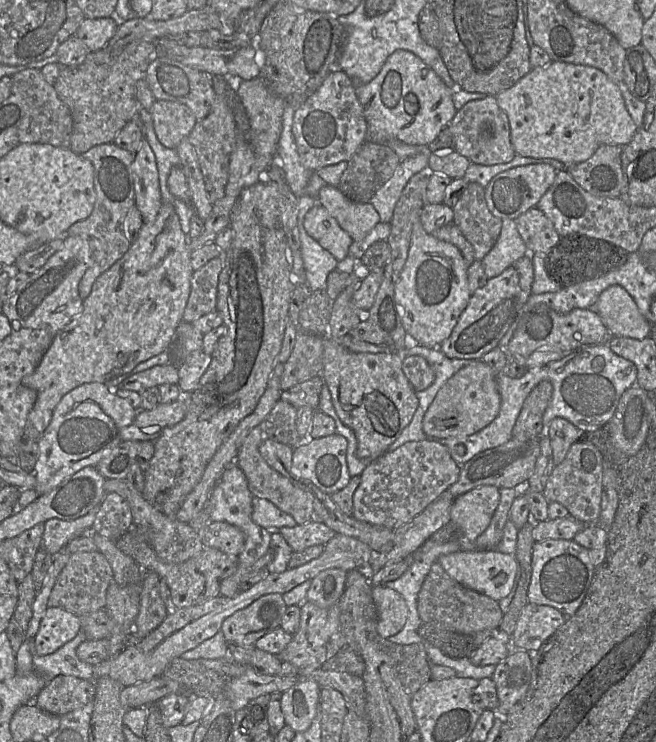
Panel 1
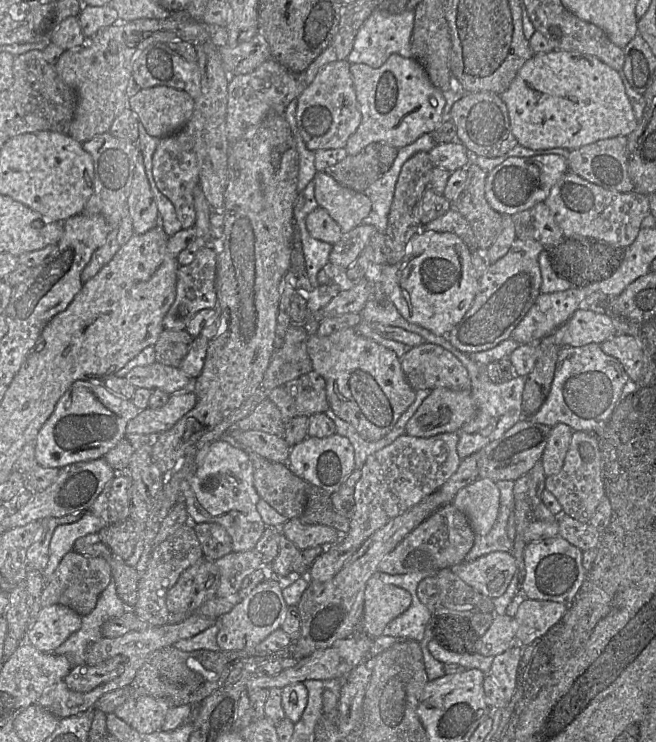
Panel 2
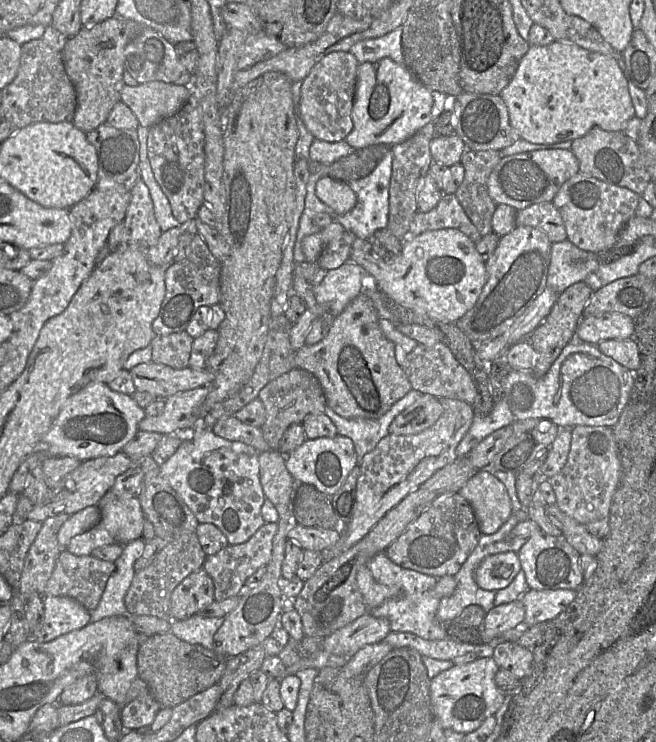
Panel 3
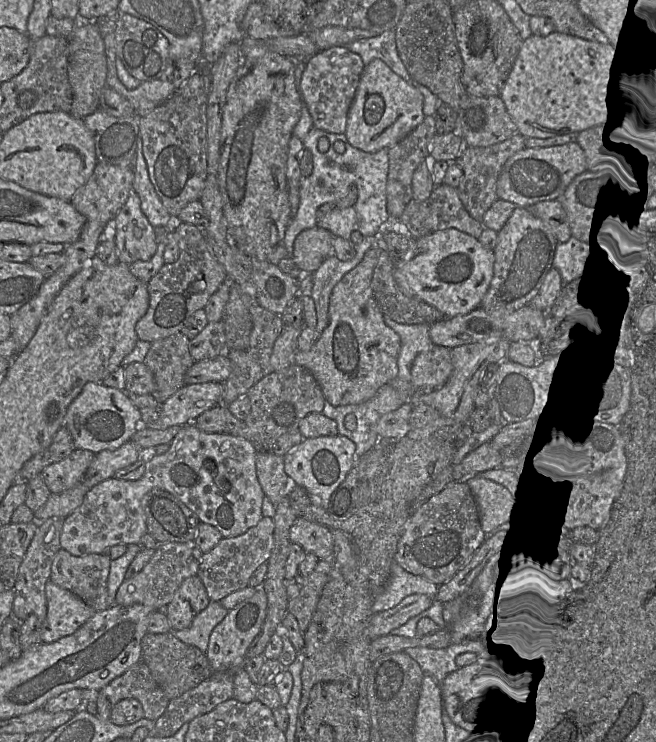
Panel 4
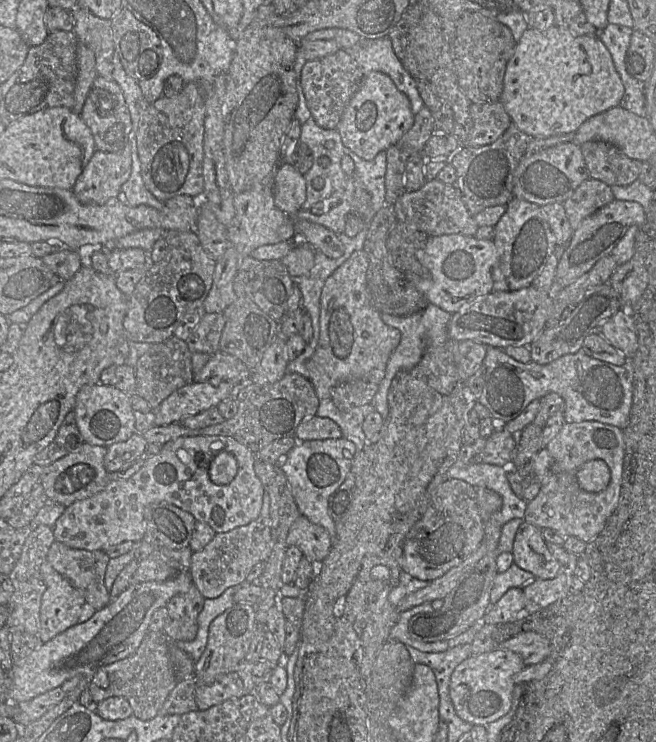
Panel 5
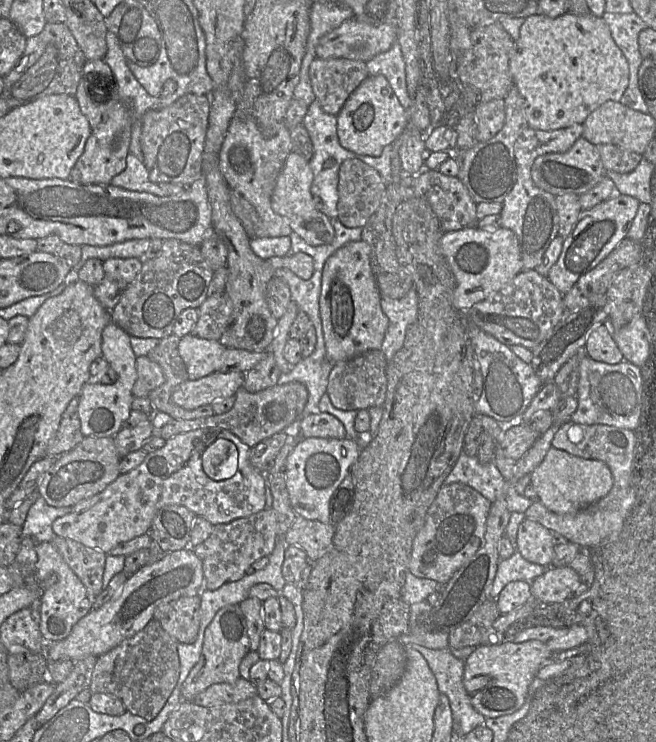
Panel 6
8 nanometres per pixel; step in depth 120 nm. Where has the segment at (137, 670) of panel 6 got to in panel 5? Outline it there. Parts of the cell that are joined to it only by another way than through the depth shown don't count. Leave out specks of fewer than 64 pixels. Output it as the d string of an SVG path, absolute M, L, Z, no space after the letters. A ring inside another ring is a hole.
M149 630L134 654L99 669L88 688L95 704L107 698L122 697L129 702L134 717L142 721L155 718L178 683L169 655L169 641L163 631Z

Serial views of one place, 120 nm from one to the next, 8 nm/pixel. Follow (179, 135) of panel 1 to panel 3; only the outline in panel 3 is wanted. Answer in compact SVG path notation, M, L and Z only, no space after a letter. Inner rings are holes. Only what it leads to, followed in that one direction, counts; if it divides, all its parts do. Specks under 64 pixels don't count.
M151 81L131 87L123 85L120 100L135 114L139 125L150 128L177 113L190 97L190 87Z

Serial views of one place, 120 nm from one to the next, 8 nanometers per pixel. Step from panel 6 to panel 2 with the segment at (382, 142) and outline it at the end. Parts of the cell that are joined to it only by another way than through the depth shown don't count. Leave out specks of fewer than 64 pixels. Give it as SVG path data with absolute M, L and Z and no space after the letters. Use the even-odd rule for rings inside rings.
M392 54L378 68L364 63L350 66L361 113L361 123L347 140L348 155L356 155L374 142L383 142L397 149L413 144L425 133L432 133L444 121L445 98L430 81L426 71L414 58Z

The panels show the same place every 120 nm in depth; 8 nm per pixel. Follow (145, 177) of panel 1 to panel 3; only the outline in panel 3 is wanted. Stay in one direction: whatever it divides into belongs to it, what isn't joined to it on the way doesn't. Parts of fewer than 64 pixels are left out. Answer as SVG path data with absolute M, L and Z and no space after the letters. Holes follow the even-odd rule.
M138 177L131 190L131 199L123 223L130 247L148 249L157 244L162 230L155 218L153 202L145 182Z

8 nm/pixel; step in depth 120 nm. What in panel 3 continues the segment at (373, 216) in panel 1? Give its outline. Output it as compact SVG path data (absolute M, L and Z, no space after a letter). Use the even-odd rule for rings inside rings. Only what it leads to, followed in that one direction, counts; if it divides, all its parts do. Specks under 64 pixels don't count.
M324 176L317 181L316 195L336 215L349 212L357 203L357 195L347 183L329 176Z

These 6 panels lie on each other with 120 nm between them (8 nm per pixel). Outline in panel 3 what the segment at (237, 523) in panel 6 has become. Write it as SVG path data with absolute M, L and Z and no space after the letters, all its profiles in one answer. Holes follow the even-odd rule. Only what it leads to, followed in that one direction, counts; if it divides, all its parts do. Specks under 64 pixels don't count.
M264 523L246 542L227 545L217 553L206 556L202 568L214 584L214 601L238 596L244 590L246 579L258 568L268 564L272 554L273 538L278 530L277 523Z

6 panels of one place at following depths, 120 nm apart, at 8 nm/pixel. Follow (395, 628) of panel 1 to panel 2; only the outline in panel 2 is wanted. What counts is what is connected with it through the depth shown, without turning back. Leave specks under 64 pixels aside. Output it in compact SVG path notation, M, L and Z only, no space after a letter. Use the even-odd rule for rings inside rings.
M376 572L364 591L364 611L361 633L376 639L383 635L385 626L410 606L411 595L403 588L384 583Z

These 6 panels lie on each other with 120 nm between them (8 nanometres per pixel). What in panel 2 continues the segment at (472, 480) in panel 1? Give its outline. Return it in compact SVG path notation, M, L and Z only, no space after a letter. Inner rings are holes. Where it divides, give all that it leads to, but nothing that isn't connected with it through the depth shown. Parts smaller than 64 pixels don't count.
M523 417L501 438L492 441L477 452L479 478L489 478L493 481L516 481L521 476L530 473L535 464L542 461L550 431L550 426Z

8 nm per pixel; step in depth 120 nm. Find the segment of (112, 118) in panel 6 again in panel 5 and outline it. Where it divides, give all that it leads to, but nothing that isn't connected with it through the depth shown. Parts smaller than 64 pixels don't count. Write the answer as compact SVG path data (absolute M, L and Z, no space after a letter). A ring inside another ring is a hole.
M129 144L117 152L95 150L72 191L84 204L106 204L122 198L121 188L131 170L132 149Z

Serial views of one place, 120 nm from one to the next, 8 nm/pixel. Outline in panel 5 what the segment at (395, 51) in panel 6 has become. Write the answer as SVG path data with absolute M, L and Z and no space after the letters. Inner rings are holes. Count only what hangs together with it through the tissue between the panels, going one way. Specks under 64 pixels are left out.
M390 36L379 39L362 39L361 37L361 43L345 50L359 54L367 73L378 70L387 73L399 89L407 94L415 114L424 106L418 81L395 53Z

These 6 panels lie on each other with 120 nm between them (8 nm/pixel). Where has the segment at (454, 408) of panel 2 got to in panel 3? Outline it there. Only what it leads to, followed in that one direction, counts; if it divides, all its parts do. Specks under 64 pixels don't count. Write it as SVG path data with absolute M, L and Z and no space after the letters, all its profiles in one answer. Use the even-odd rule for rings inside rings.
M423 394L411 406L398 414L389 426L393 435L413 435L431 427L442 415L439 398Z

